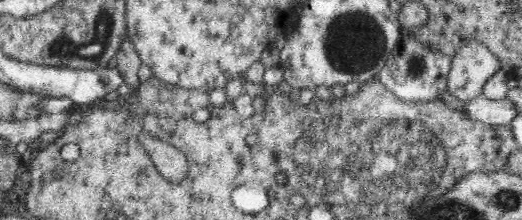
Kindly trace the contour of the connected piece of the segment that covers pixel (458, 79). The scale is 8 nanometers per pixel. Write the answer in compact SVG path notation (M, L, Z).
M469 37L455 52L447 77L447 91L460 100L469 101L482 95L489 77L500 69L498 58L478 41Z

